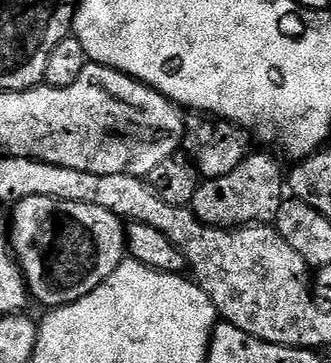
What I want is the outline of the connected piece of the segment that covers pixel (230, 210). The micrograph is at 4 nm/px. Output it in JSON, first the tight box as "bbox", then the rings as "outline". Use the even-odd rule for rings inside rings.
{"bbox":[190,153,286,228],"outline":[[[249,153],[248,158],[242,160],[242,164],[238,164],[238,168],[234,168],[234,172],[226,172],[226,176],[201,181],[190,203],[190,209],[199,222],[204,222],[207,226],[225,228],[275,223],[278,208],[282,208],[282,204],[286,200],[286,170],[280,167],[278,159],[271,158],[268,154],[256,153]]]}

